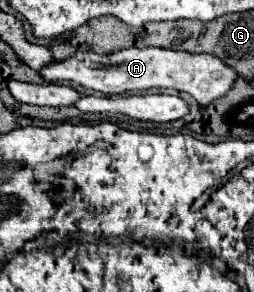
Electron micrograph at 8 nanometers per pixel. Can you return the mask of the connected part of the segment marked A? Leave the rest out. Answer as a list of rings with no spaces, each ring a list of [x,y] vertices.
[[[125,48],[113,54],[95,54],[95,52],[77,52],[75,56],[53,62],[51,66],[39,72],[47,82],[75,82],[83,88],[99,90],[107,96],[131,94],[149,88],[173,88],[179,92],[191,94],[201,106],[223,98],[235,84],[237,72],[229,68],[221,58],[213,54],[193,54],[173,48]]]

